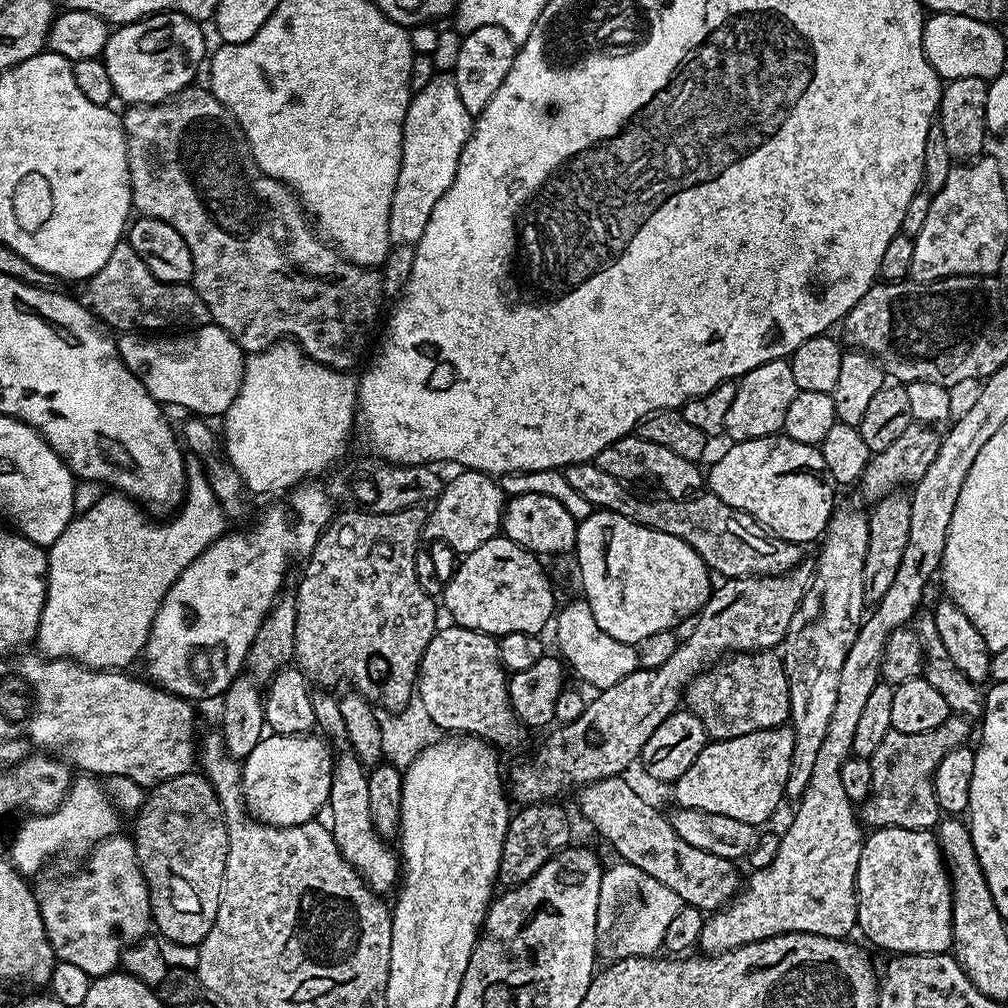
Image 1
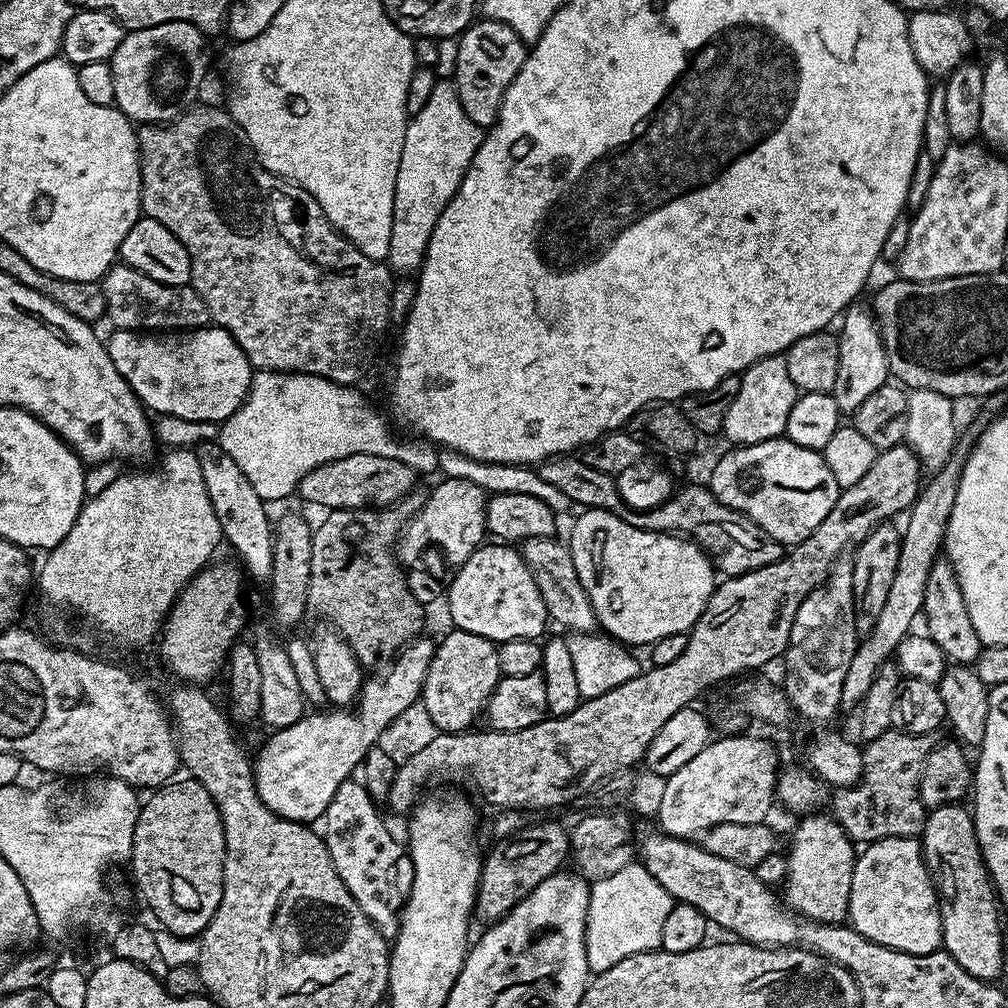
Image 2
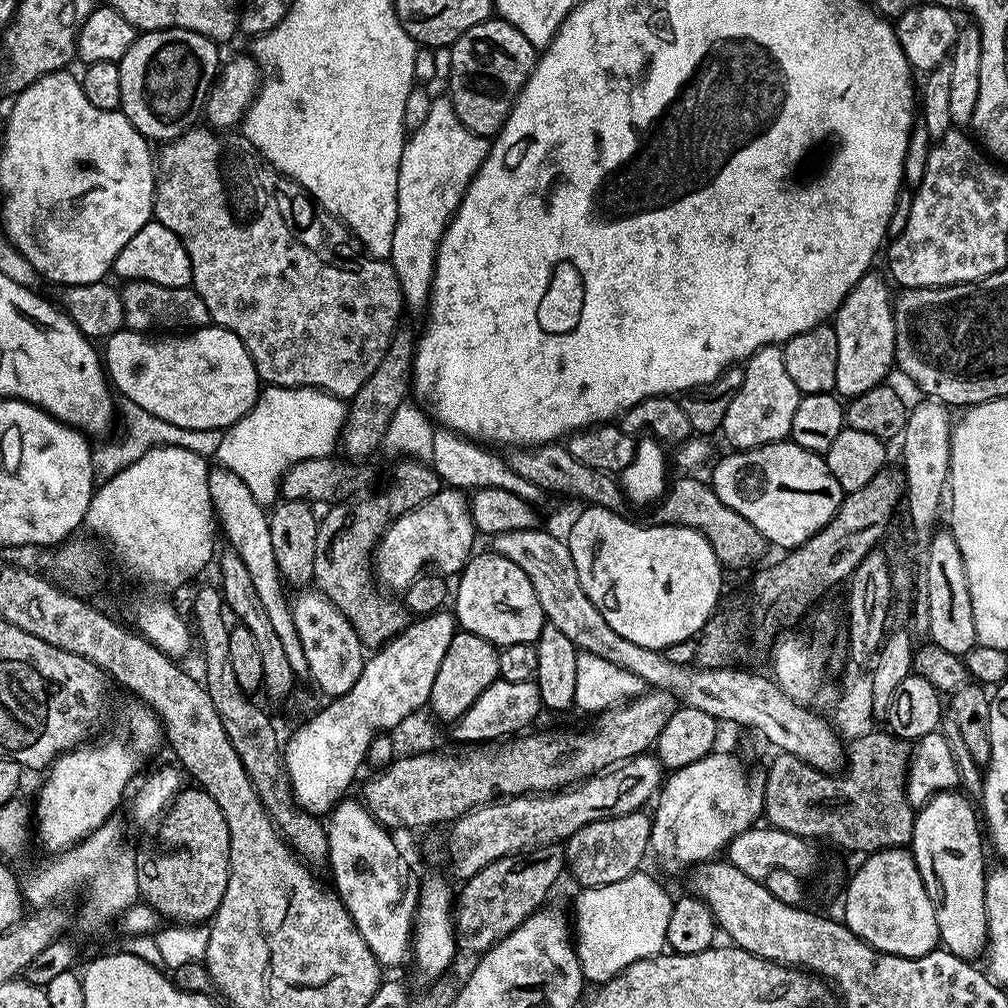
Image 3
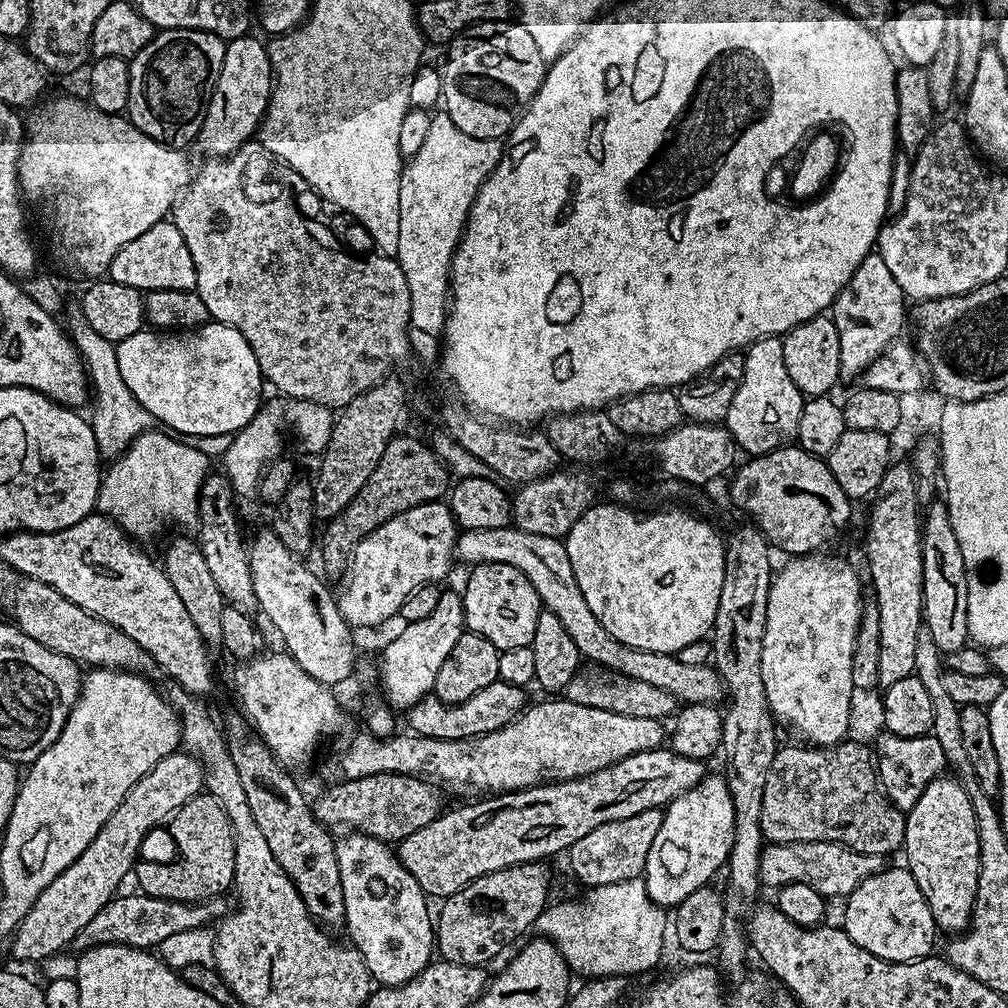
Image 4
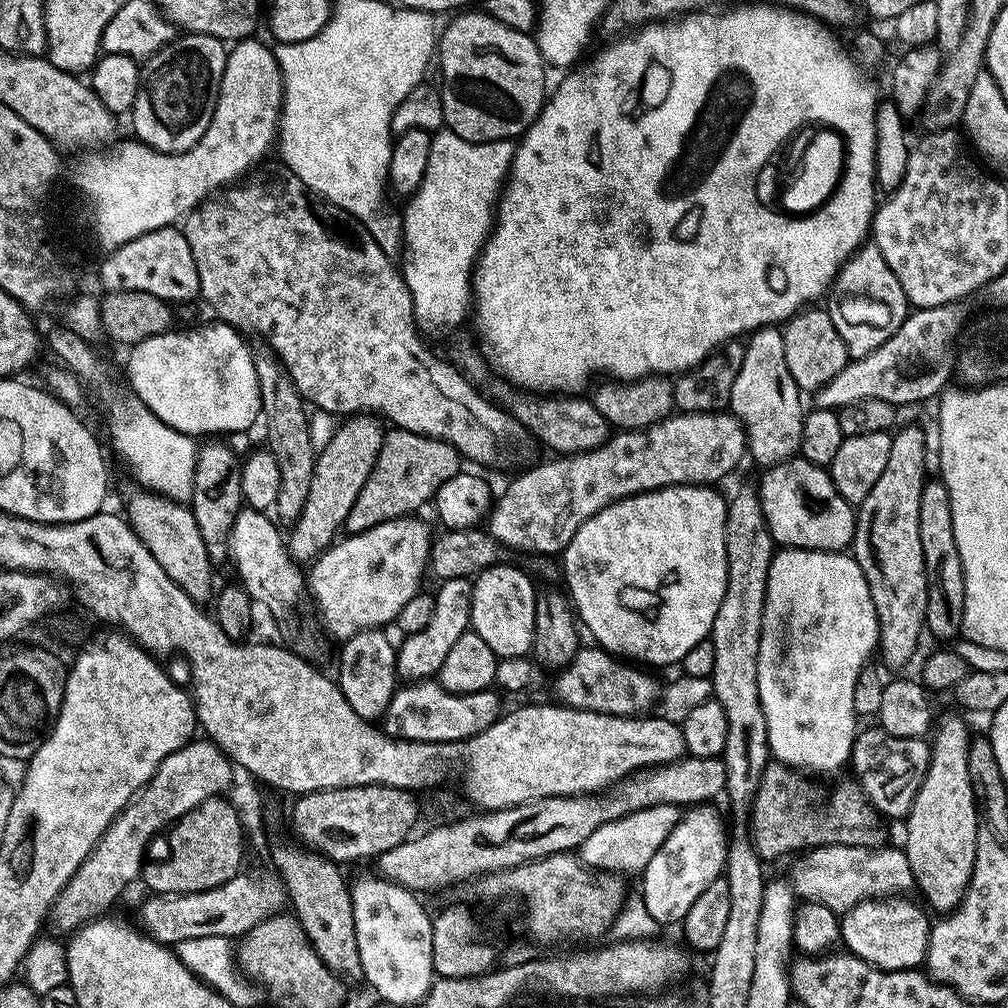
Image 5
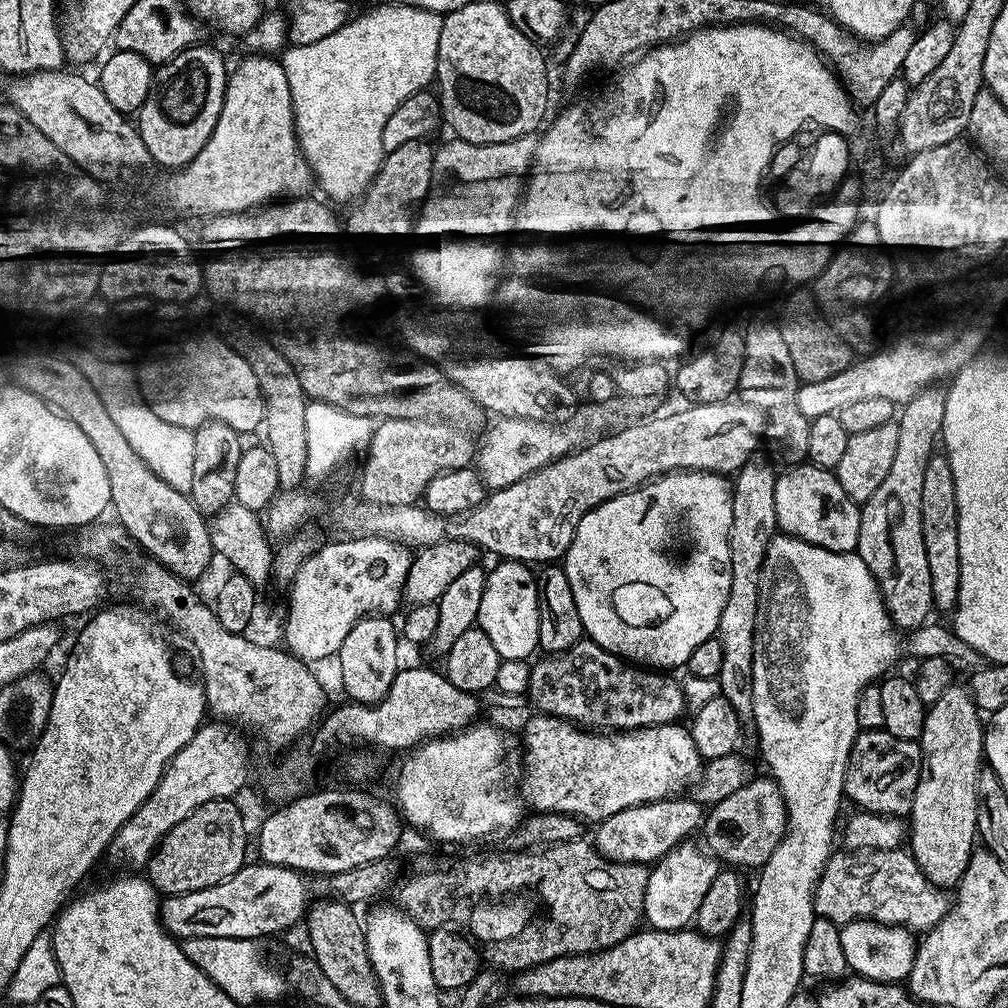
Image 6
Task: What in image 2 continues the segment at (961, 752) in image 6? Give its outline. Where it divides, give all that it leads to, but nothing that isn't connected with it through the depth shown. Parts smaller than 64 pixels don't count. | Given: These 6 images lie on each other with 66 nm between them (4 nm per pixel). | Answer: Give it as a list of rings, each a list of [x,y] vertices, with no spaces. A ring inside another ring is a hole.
[[[947,804],[941,808],[931,809],[924,821],[922,833],[922,847],[924,850],[924,864],[932,873],[932,882],[936,885],[936,895],[940,897],[943,908],[942,918],[943,951],[979,980],[989,982],[999,981],[1004,972],[1004,936],[1000,933],[1000,912],[998,897],[992,887],[992,878],[988,868],[984,865],[984,855],[980,853],[980,843],[976,837],[976,821],[972,819],[971,811],[960,804]]]

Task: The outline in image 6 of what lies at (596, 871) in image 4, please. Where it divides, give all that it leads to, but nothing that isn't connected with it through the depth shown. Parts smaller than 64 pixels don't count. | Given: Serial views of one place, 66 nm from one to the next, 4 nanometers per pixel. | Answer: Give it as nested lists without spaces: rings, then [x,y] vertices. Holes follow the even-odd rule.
[[[669,798],[649,804],[639,804],[599,821],[595,825],[594,843],[596,849],[607,860],[651,866],[663,858],[671,848],[685,843],[691,837],[688,835],[695,828],[697,831],[701,827],[705,815],[705,809],[693,798]]]

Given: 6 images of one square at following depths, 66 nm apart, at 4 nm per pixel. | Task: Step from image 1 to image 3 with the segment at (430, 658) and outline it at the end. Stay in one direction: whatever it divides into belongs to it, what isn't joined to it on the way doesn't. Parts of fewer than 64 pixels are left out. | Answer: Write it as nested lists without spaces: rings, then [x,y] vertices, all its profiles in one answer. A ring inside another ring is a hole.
[[[457,631],[450,642],[450,647],[446,650],[446,658],[442,658],[442,666],[438,666],[438,674],[434,678],[434,690],[430,690],[428,704],[431,711],[437,717],[440,715],[445,722],[454,721],[462,714],[466,714],[466,710],[474,706],[474,698],[478,698],[478,694],[486,690],[486,686],[500,679],[499,657],[497,645],[490,643],[486,638],[473,632]]]

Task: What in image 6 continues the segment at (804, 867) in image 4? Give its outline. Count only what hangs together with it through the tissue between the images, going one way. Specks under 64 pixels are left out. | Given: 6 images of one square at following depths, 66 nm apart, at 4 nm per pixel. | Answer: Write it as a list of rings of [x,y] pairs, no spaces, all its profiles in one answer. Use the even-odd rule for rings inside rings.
[[[895,848],[894,850],[874,850],[865,852],[863,850],[840,850],[829,856],[826,866],[820,871],[820,880],[816,883],[816,892],[812,895],[812,905],[816,907],[816,915],[822,919],[828,919],[830,922],[843,926],[849,924],[851,920],[875,920],[878,924],[886,924],[898,928],[907,928],[916,934],[923,934],[929,928],[933,928],[940,921],[940,917],[947,914],[950,907],[950,900],[941,889],[931,884],[924,875],[921,874],[920,868],[916,864],[916,859],[912,857],[911,851]]]

